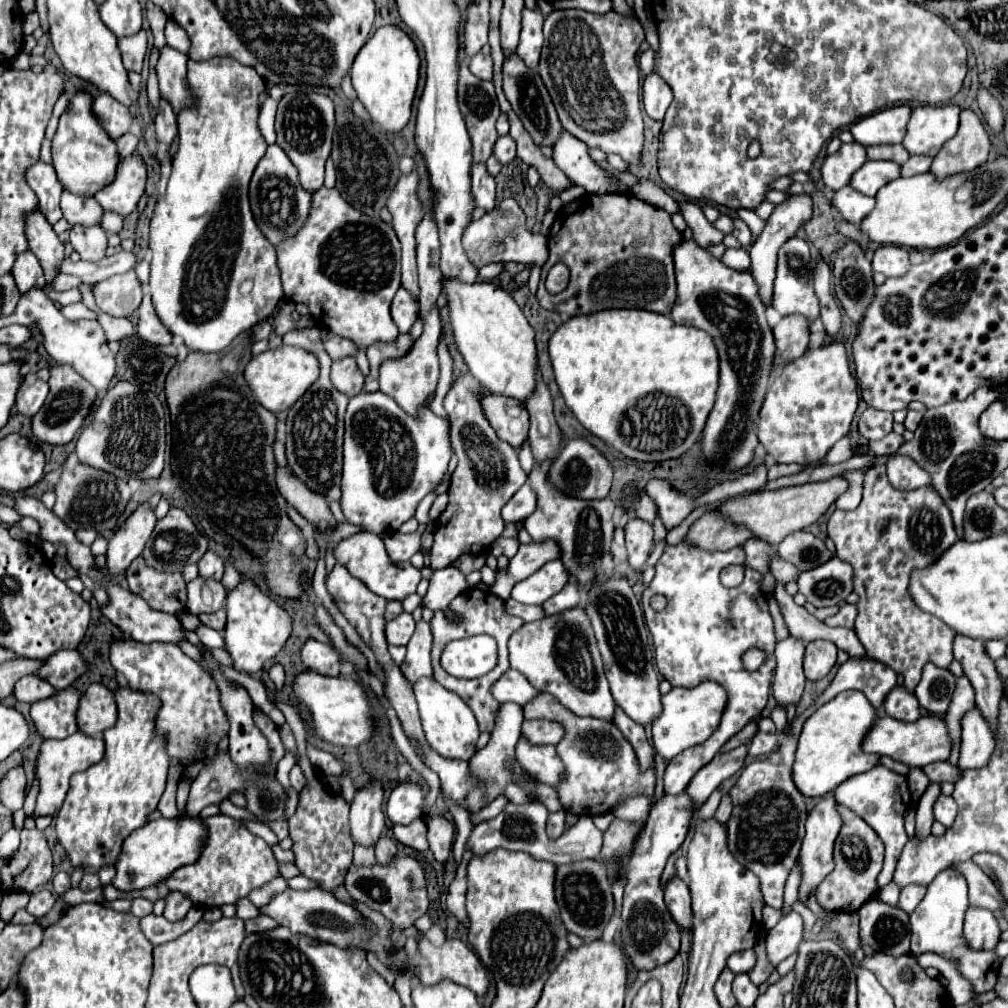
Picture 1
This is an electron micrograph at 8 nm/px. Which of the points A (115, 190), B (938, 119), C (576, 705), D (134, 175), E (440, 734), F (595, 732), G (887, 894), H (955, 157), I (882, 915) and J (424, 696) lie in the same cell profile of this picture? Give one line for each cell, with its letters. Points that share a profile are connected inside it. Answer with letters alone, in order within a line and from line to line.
A D
B
C
E J
F
G
H
I

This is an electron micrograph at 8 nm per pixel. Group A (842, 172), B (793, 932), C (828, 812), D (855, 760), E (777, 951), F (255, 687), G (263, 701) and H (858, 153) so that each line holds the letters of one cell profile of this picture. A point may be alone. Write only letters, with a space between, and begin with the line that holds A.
A H
B E
C
D
F G

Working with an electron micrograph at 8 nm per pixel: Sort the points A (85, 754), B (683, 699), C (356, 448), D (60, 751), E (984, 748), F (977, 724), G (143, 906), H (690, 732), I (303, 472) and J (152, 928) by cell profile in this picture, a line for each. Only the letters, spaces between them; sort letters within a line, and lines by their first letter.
A D
B H
C
E F
G
I
J

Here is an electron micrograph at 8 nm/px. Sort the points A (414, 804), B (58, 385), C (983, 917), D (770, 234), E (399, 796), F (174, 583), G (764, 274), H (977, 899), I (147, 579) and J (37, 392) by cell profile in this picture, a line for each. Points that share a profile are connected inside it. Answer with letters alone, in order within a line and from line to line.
A E
B
C
D G
F I
H
J

